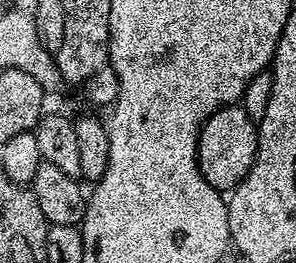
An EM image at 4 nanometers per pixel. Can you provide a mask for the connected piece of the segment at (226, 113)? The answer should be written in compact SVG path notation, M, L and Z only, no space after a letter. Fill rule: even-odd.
M227 106L216 110L202 123L202 133L198 135L198 165L203 178L219 192L226 194L238 187L252 170L258 153L258 125L240 106Z

